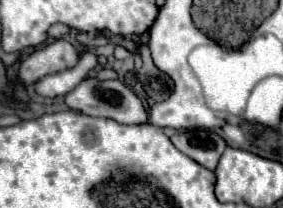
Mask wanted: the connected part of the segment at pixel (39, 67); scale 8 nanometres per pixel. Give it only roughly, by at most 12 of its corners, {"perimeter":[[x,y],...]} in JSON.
{"perimeter":[[55,40],[23,60],[19,80],[29,86],[77,66],[71,42]]}

